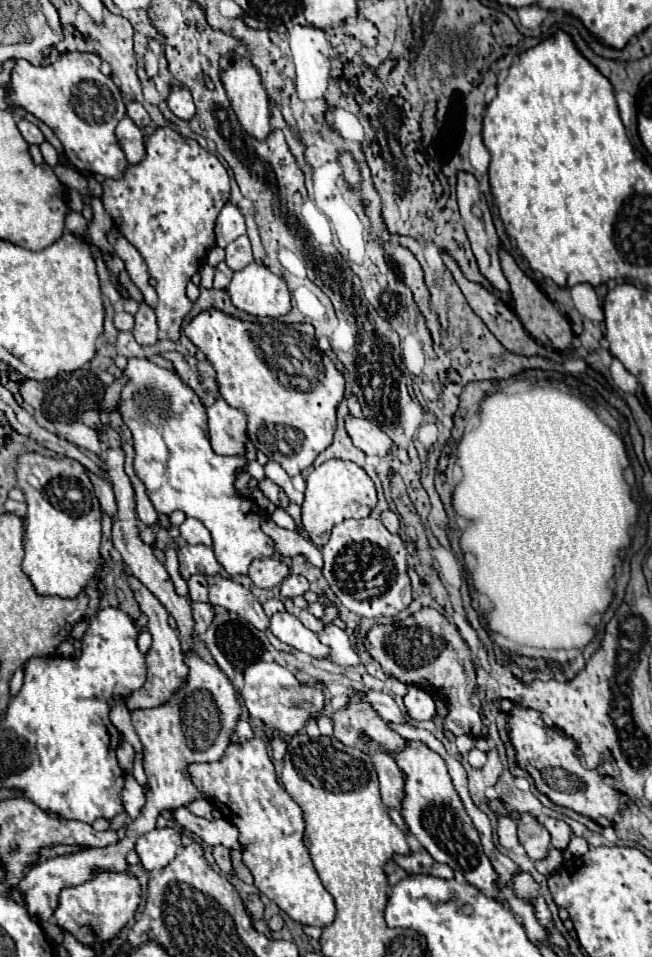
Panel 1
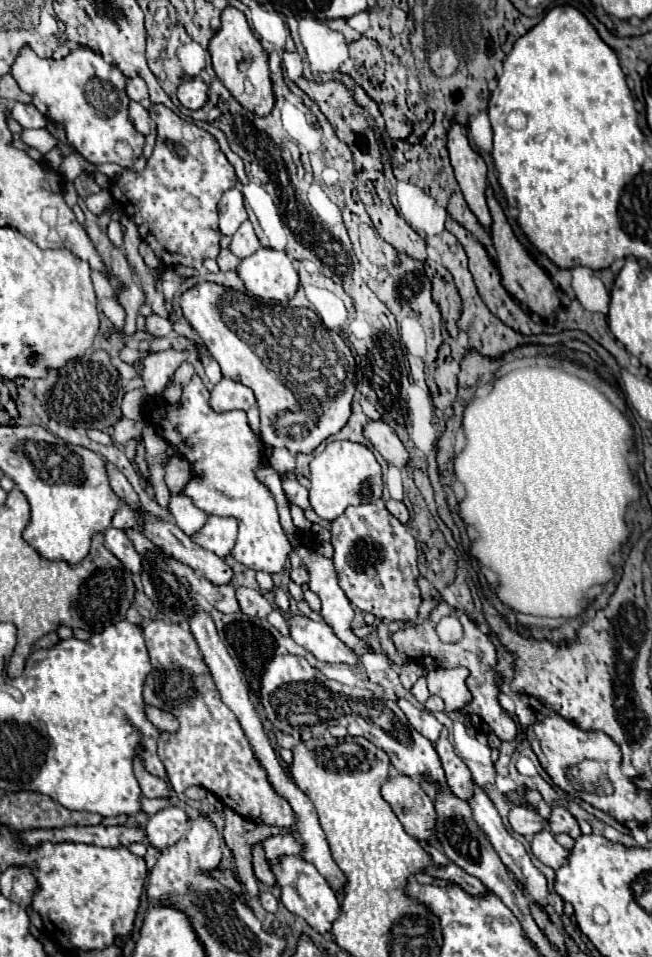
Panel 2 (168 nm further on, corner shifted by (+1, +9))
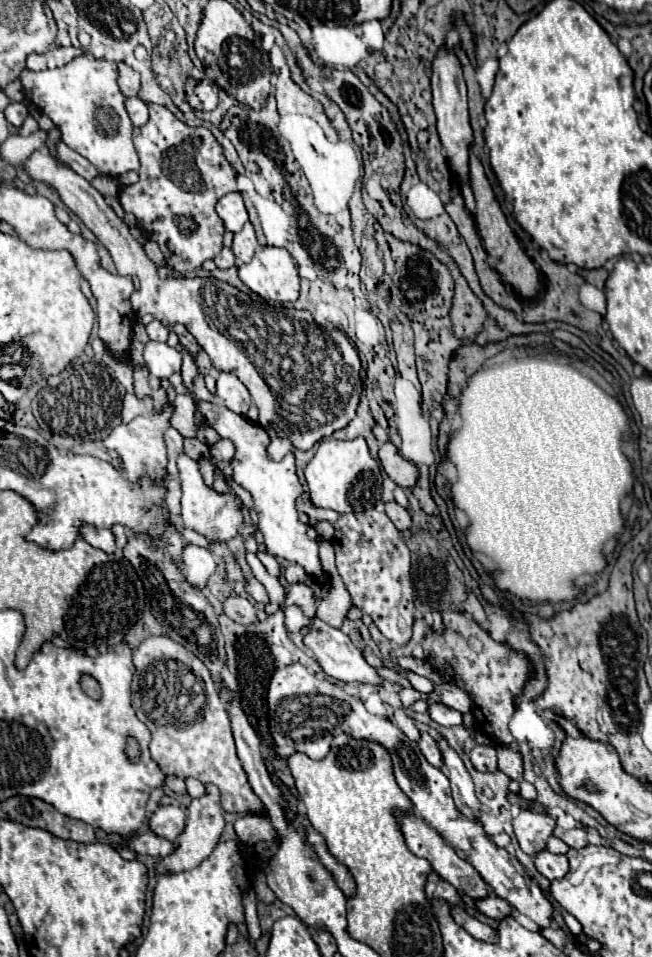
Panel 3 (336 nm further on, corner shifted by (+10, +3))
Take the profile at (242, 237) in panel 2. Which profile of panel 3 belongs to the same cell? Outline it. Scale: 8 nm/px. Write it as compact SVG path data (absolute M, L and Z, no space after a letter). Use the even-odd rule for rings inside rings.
M246 222L244 228L234 236L234 254L240 262L250 262L252 256L254 256L254 250L258 246L258 240L256 240L256 232L254 232L254 226L252 222Z

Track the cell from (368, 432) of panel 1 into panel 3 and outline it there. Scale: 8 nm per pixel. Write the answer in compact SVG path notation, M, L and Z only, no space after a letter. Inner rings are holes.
M392 442L382 444L378 456L380 456L380 462L382 462L386 474L388 474L398 486L402 486L402 488L414 488L414 486L416 486L416 482L418 482L418 468L416 468L412 462L404 460L404 458L400 456L398 448L396 448Z

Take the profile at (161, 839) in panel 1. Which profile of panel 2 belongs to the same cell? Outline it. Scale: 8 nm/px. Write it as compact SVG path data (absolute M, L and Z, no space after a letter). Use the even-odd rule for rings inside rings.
M167 806L149 818L149 822L145 824L145 834L153 848L165 850L185 834L187 826L189 826L189 820L185 812L181 808Z

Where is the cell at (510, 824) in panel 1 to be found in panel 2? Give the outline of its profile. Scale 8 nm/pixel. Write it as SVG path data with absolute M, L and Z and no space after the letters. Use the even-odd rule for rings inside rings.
M513 806L511 808L509 824L517 834L527 836L527 838L537 834L537 830L547 828L547 822L533 808L523 808L523 806Z

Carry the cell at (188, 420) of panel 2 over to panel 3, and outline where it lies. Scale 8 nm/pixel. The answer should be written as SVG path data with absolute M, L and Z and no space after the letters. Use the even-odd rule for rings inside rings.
M202 402L196 408L196 414L204 416L206 424L214 426L222 438L230 438L236 444L236 456L230 462L234 468L234 480L242 488L246 488L254 498L254 510L258 514L258 530L264 536L268 554L276 558L286 558L288 562L296 562L304 566L304 570L318 580L328 580L328 574L322 570L320 558L318 558L320 536L314 526L302 524L298 520L296 498L302 496L304 490L296 476L294 454L288 452L280 462L274 462L266 450L270 444L270 436L266 434L266 430L228 408L222 408L212 402Z

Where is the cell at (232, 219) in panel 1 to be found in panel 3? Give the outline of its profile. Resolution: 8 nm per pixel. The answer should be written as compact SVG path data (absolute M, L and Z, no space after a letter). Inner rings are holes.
M230 192L230 194L222 196L216 204L216 210L218 210L220 218L224 220L226 230L230 230L230 232L240 232L240 228L248 220L248 212L246 212L240 192Z

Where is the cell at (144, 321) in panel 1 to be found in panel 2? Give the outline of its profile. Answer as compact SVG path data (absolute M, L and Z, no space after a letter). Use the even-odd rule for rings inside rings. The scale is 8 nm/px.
M151 314L151 316L147 316L145 330L147 330L151 336L167 336L173 328L171 328L171 322L169 322L167 318L161 318L161 316L157 316L157 314Z

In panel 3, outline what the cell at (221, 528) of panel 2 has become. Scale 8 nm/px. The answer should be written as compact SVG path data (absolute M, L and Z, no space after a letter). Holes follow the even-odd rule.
M185 453L176 458L177 468L180 470L180 482L182 482L182 522L186 528L192 528L208 538L216 538L222 542L228 542L232 536L236 536L240 524L242 524L242 500L234 492L216 492L210 486L206 486L200 464L192 460Z

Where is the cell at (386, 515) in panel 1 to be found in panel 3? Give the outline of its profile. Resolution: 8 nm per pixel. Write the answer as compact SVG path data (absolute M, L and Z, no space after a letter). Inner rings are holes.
M388 502L388 504L386 504L386 514L388 514L388 518L394 522L394 526L396 526L400 532L406 532L408 528L412 528L410 512L408 512L406 508L402 508L400 504Z

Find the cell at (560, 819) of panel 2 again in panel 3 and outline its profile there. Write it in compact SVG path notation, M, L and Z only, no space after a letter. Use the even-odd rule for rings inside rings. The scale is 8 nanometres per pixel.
M556 826L554 836L562 838L570 848L584 848L588 846L588 832L584 828L572 828L572 830L564 830L562 826Z

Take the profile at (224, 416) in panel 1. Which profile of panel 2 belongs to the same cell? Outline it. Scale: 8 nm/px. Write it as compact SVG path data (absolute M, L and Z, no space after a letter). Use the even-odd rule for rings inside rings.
M223 378L215 388L211 390L209 404L215 412L225 412L225 410L249 410L255 406L255 396L253 392L243 386L241 382L233 382Z

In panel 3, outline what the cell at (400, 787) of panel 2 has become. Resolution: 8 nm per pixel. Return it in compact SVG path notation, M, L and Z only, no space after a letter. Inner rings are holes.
M406 814L406 816L398 816L400 818L400 826L402 826L402 832L404 832L404 838L406 838L406 844L408 848L416 854L416 856L422 856L426 858L434 872L446 880L448 884L452 884L458 892L462 892L464 896L472 898L472 900L482 900L488 896L488 888L482 880L482 876L464 860L460 858L456 852L452 852L452 848L448 848L448 844L444 844L444 840L440 840L440 836L436 836L436 832L432 832L432 828L428 828L428 824L424 824L424 820L416 814Z

